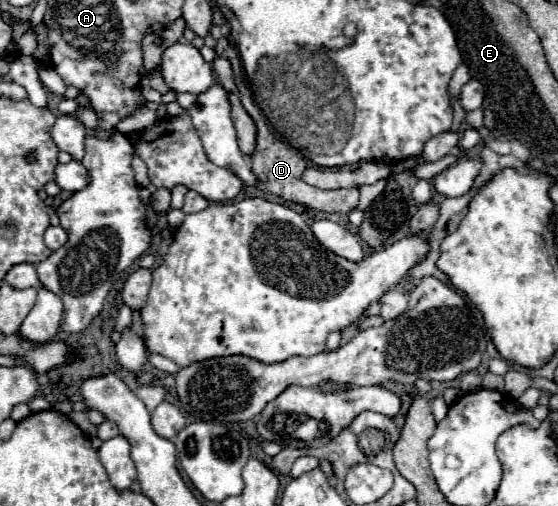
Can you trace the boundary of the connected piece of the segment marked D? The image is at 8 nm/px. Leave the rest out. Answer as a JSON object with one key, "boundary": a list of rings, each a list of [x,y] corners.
{"boundary":[[[212,33],[212,37],[218,39],[218,45],[216,45],[216,53],[224,59],[230,61],[232,65],[232,73],[234,73],[234,81],[236,81],[236,87],[240,91],[240,99],[242,99],[242,105],[244,109],[250,113],[250,117],[254,119],[256,123],[256,129],[258,129],[258,135],[256,135],[256,149],[254,153],[250,155],[250,163],[252,163],[252,171],[258,175],[260,183],[264,183],[268,187],[268,191],[272,191],[274,195],[282,197],[284,201],[292,201],[292,203],[300,203],[300,205],[306,205],[306,207],[312,207],[312,209],[318,209],[318,211],[338,211],[338,213],[350,213],[356,209],[358,205],[358,187],[346,187],[346,189],[330,189],[330,191],[322,191],[318,187],[312,187],[308,183],[302,181],[302,173],[306,171],[306,161],[302,155],[298,155],[288,143],[284,143],[280,137],[276,137],[270,129],[268,129],[268,123],[266,123],[266,117],[264,113],[254,105],[252,101],[252,95],[250,95],[250,89],[248,89],[248,83],[246,83],[246,75],[244,75],[244,69],[240,65],[240,57],[236,53],[236,49],[232,47],[232,43],[224,37],[220,37],[220,33]]]}

